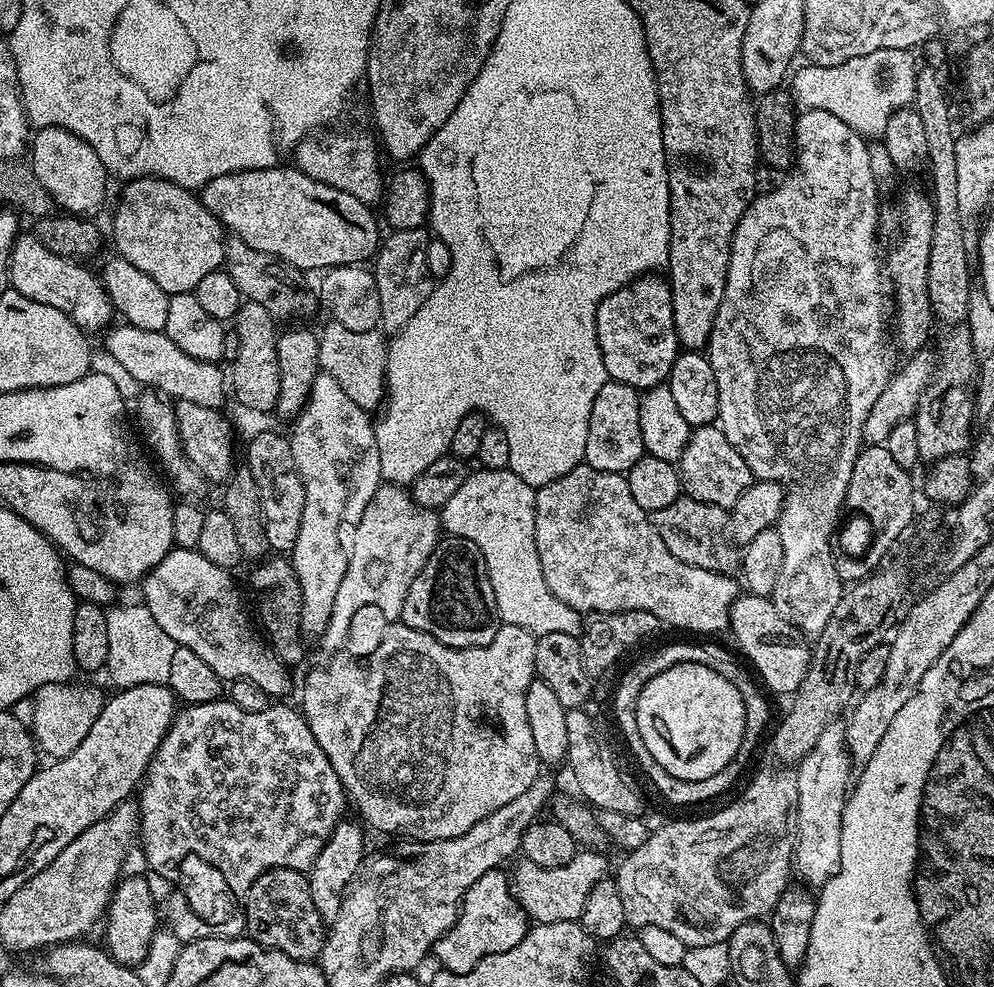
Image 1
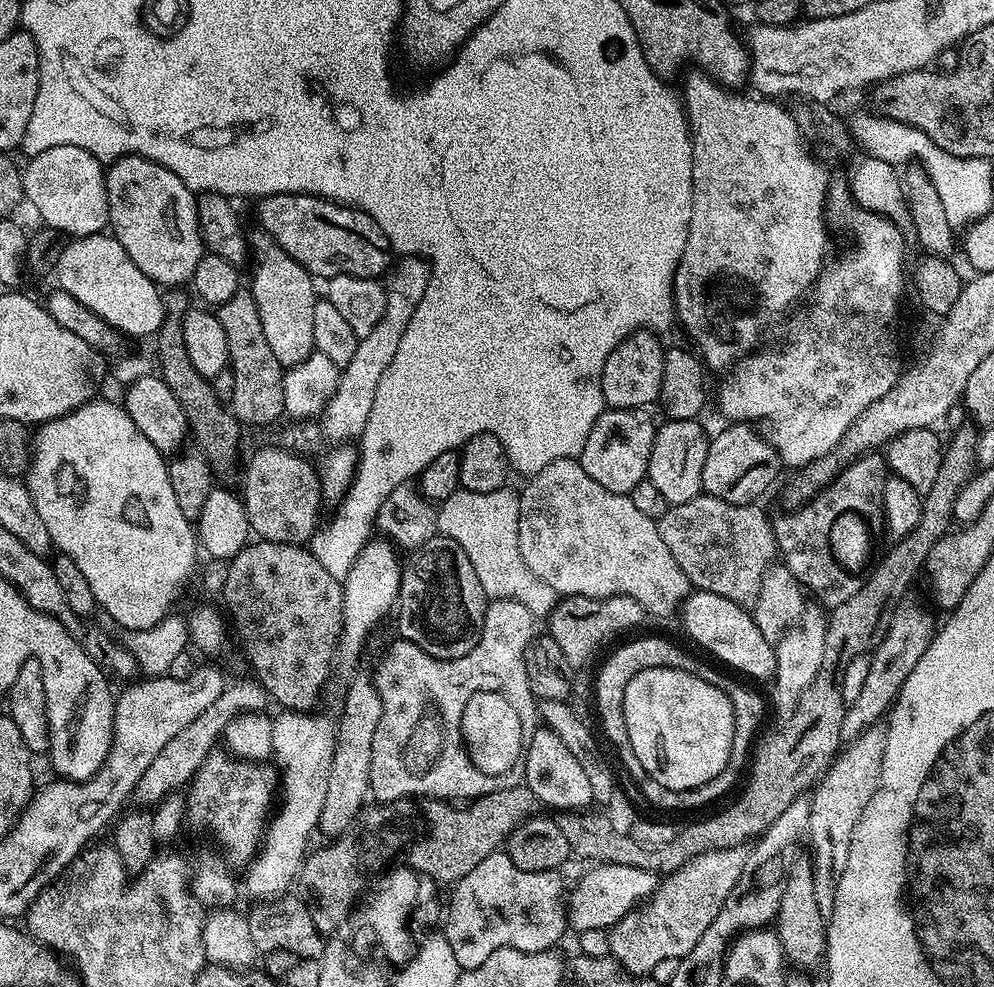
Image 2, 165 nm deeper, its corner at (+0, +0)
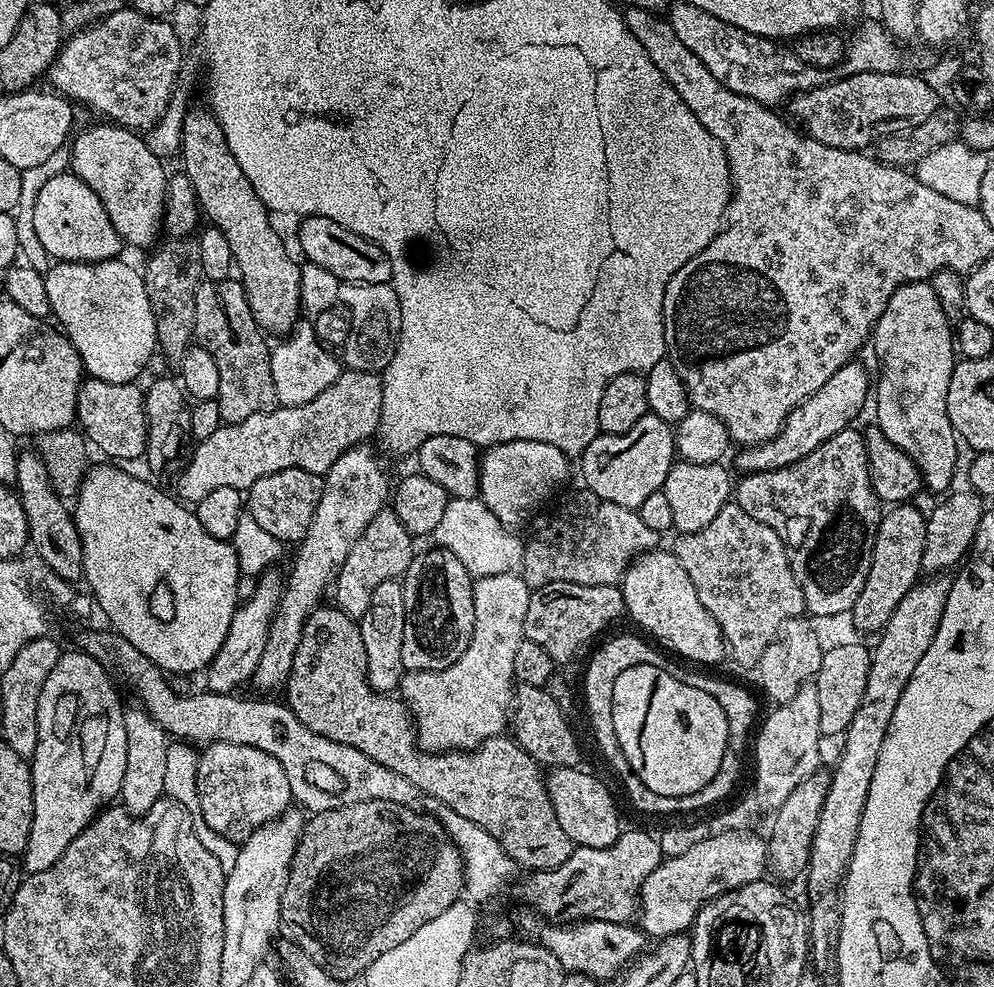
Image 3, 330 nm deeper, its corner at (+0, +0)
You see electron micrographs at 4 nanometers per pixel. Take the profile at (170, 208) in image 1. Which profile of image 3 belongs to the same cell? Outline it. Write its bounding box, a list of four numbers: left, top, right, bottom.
[70,122,169,249]

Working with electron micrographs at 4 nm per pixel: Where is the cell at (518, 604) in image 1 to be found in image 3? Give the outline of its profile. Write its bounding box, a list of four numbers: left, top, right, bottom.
[434,499,525,578]

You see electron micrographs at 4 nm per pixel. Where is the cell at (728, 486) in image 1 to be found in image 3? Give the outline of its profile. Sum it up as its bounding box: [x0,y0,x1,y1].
[736,362,870,473]

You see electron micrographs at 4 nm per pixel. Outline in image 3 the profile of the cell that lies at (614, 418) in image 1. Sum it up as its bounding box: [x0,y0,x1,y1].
[578,414,677,510]

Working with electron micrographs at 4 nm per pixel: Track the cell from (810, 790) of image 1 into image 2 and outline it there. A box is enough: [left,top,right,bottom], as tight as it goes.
[774,863,828,970]

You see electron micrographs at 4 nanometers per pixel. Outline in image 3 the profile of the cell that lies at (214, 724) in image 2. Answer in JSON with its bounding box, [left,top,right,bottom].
[251,446,390,688]

